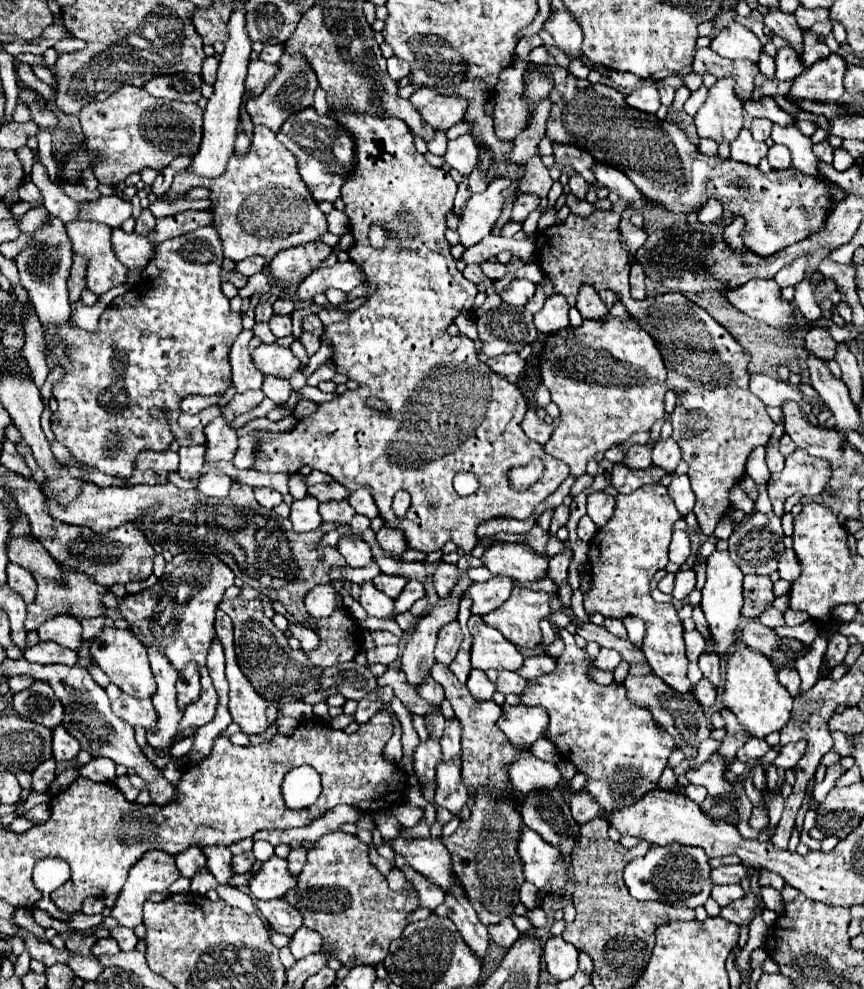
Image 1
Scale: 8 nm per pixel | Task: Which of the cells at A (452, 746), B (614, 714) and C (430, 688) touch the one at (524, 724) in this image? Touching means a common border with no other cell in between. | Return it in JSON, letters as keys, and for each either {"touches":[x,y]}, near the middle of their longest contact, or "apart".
{"A":"apart","B":{"touches":[543,709]},"C":"apart"}

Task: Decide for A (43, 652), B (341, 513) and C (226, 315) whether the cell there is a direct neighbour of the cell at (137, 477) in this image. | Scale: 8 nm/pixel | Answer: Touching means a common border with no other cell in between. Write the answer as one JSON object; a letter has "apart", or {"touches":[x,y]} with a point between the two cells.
{"A":"apart","B":"apart","C":{"touches":[137,455]}}

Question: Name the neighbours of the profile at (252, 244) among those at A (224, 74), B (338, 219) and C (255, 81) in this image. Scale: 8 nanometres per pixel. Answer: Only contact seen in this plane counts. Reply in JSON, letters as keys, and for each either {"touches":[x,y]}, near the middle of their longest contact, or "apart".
{"A":{"touches":[212,177]},"B":{"touches":[325,221]},"C":"apart"}

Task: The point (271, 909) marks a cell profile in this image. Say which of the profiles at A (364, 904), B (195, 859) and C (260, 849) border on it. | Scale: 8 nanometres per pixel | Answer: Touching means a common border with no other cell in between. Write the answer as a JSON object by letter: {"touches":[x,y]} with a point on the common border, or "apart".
{"A":{"touches":[295,909]},"B":"apart","C":"apart"}

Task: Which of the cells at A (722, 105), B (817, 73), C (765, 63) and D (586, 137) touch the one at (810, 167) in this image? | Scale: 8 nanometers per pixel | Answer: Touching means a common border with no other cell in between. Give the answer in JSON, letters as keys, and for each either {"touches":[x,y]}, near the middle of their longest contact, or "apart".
{"A":"apart","B":"apart","C":"apart","D":{"touches":[808,176]}}

